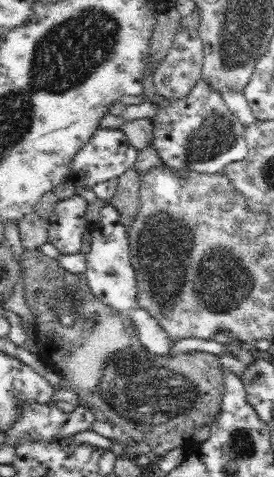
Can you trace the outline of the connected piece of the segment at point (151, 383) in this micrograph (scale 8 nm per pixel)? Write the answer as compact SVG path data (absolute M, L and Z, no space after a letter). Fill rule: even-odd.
M40 248L25 251L21 257L21 260L23 261L24 268L26 304L29 306L36 324L34 326L34 332L37 340L38 355L42 359L46 359L46 361L52 361L52 365L54 365L53 369L64 379L68 388L78 394L81 403L88 405L94 411L99 410L105 415L108 422L112 422L112 425L114 425L119 432L126 433L128 437L132 438L132 442L135 442L141 448L144 448L154 458L164 455L167 451L170 451L170 449L182 447L184 441L191 438L196 429L199 429L205 425L213 425L216 416L220 414L222 397L224 396L225 392L224 382L222 382L222 379L224 379L224 370L222 370L223 367L222 364L220 364L220 358L218 355L200 351L176 354L175 356L170 354L154 355L153 353L150 353L148 349L146 349L146 347L144 347L144 345L142 345L142 343L139 341L138 334L136 334L136 331L134 330L135 326L134 322L132 322L132 319L128 319L128 317L122 314L122 312L118 312L116 309L101 303L101 301L91 293L91 290L87 285L85 273L74 274L70 273L70 271L66 271L66 269L63 269L60 266L58 261L50 259L50 257L46 257ZM69 288L76 290L76 299L74 299L74 304L76 304L76 319L72 324L72 327L63 326L59 321L58 314L56 314L57 310L59 309L59 297L57 297L57 294L61 290L68 290Z

